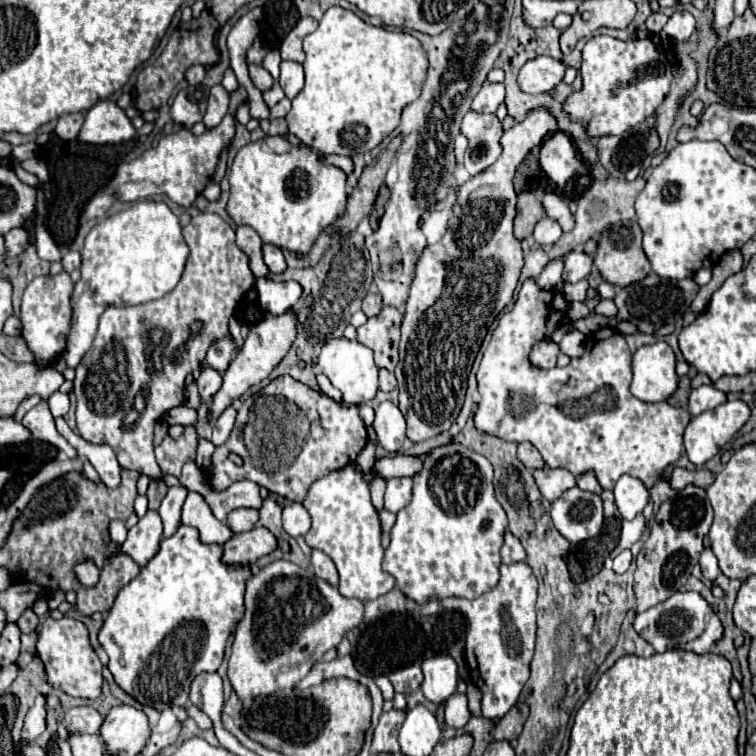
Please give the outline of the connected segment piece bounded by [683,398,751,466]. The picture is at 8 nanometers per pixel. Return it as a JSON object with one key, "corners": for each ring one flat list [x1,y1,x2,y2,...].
{"corners":[[741,398,727,400,715,410,691,418,685,430,685,450,695,466,711,460,749,420,749,406]]}

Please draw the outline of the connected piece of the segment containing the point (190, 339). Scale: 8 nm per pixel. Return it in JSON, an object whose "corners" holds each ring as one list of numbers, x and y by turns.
{"corners":[[199,212,183,228,183,238,189,246,189,258,185,272,169,294,159,300,139,306,109,306,99,318,99,332,93,340,89,354,75,370,75,396,77,396,77,428,79,434,91,444,109,444,123,468,137,470,153,480,155,468,159,468,153,454,153,428,155,422,171,408,183,402,185,376,197,370,209,346,229,334,229,318,241,300,241,296,253,286,255,276,249,270,247,256,235,244,235,230,217,214]]}

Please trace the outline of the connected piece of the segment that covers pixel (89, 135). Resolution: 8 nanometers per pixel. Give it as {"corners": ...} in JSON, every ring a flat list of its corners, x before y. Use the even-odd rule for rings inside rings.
{"corners":[[111,100,97,102,87,114,79,132,79,140,87,144,121,144,135,136,135,128,125,112]]}

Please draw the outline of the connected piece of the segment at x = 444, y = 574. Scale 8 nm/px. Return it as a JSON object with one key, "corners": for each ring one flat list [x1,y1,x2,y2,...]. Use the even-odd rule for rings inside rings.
{"corners":[[449,442,429,450,421,472,413,476,413,500,397,512,397,520,391,528,391,544,383,558,383,570,389,572,395,578,397,588,417,604,443,600,449,596,477,598,493,590,497,584,501,564,499,550,503,546,505,530,507,514,499,506,493,492,491,462,459,442]]}

